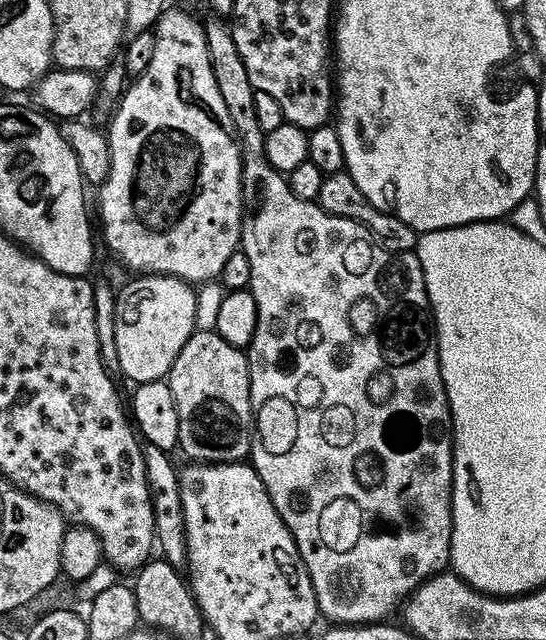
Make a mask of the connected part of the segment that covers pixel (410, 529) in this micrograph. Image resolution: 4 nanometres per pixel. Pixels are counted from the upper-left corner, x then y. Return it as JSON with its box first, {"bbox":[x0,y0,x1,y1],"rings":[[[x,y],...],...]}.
{"bbox":[203,16,451,624],"rings":[[[219,16],[208,19],[203,22],[203,31],[209,48],[209,60],[217,80],[217,88],[221,91],[221,100],[225,100],[225,108],[229,108],[229,120],[233,120],[236,135],[241,136],[245,207],[241,249],[249,259],[249,289],[257,304],[257,328],[251,337],[250,346],[245,350],[253,411],[249,465],[255,469],[257,476],[261,476],[261,484],[265,484],[269,500],[273,500],[273,508],[277,508],[281,520],[289,528],[297,544],[301,560],[309,572],[313,592],[317,596],[320,615],[324,619],[327,617],[328,623],[331,624],[379,624],[390,619],[387,617],[394,610],[396,613],[406,598],[426,578],[440,573],[451,561],[451,409],[441,376],[439,344],[435,341],[435,323],[431,303],[427,301],[425,276],[418,253],[390,254],[359,222],[325,212],[325,208],[321,208],[318,201],[297,200],[297,196],[293,196],[286,177],[277,173],[263,155],[265,131],[261,124],[257,124],[256,113],[253,112],[256,90],[253,84],[249,84],[249,75],[246,74],[245,64],[241,61],[241,52],[237,52],[237,44],[233,44],[230,25]]]}

